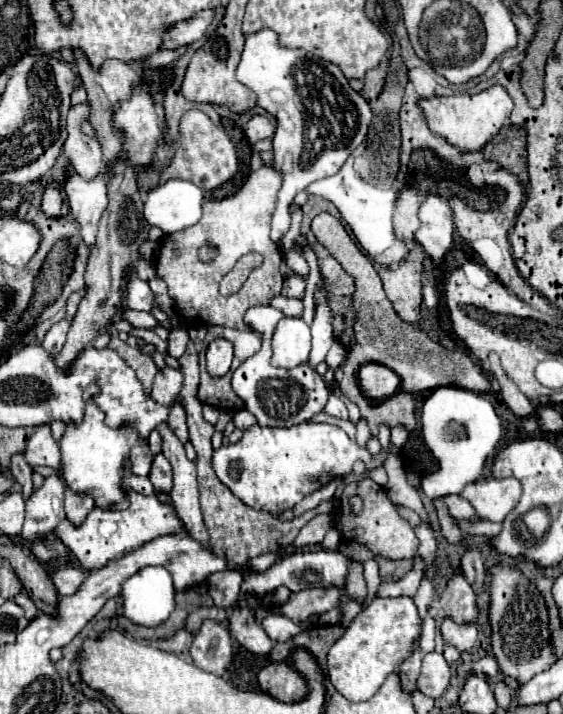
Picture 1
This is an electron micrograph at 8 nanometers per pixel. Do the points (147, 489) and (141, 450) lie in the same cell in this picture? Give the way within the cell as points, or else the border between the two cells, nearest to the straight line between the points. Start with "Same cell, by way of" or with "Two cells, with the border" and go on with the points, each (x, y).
Two cells, with the border (129, 472), (137, 476), (148, 476)

